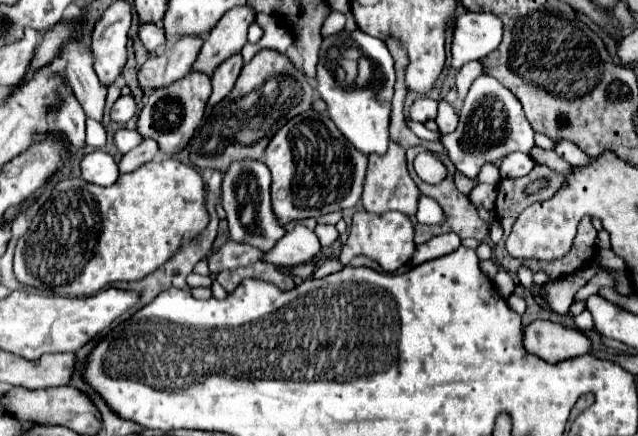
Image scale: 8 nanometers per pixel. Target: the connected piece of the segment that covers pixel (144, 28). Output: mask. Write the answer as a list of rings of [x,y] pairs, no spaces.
[[[141,23],[139,25],[139,39],[147,51],[153,51],[157,45],[165,41],[165,33],[155,23]]]

